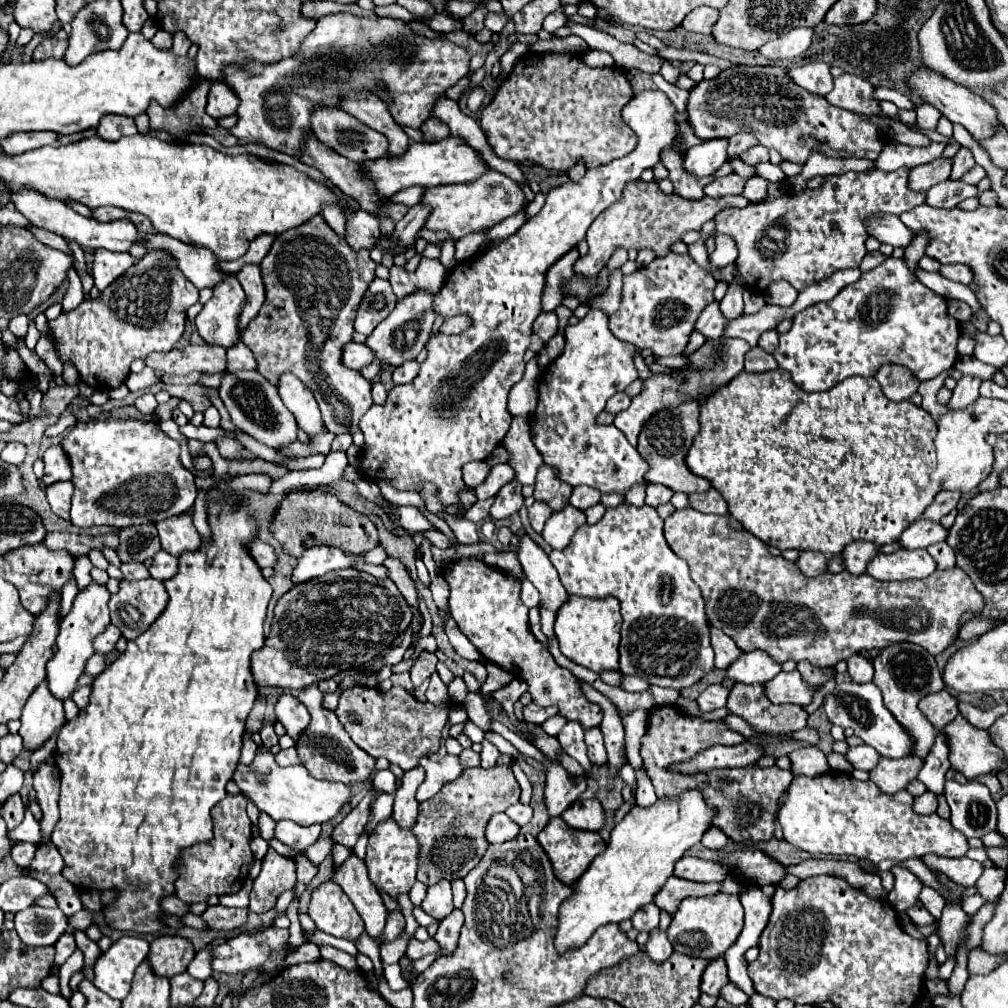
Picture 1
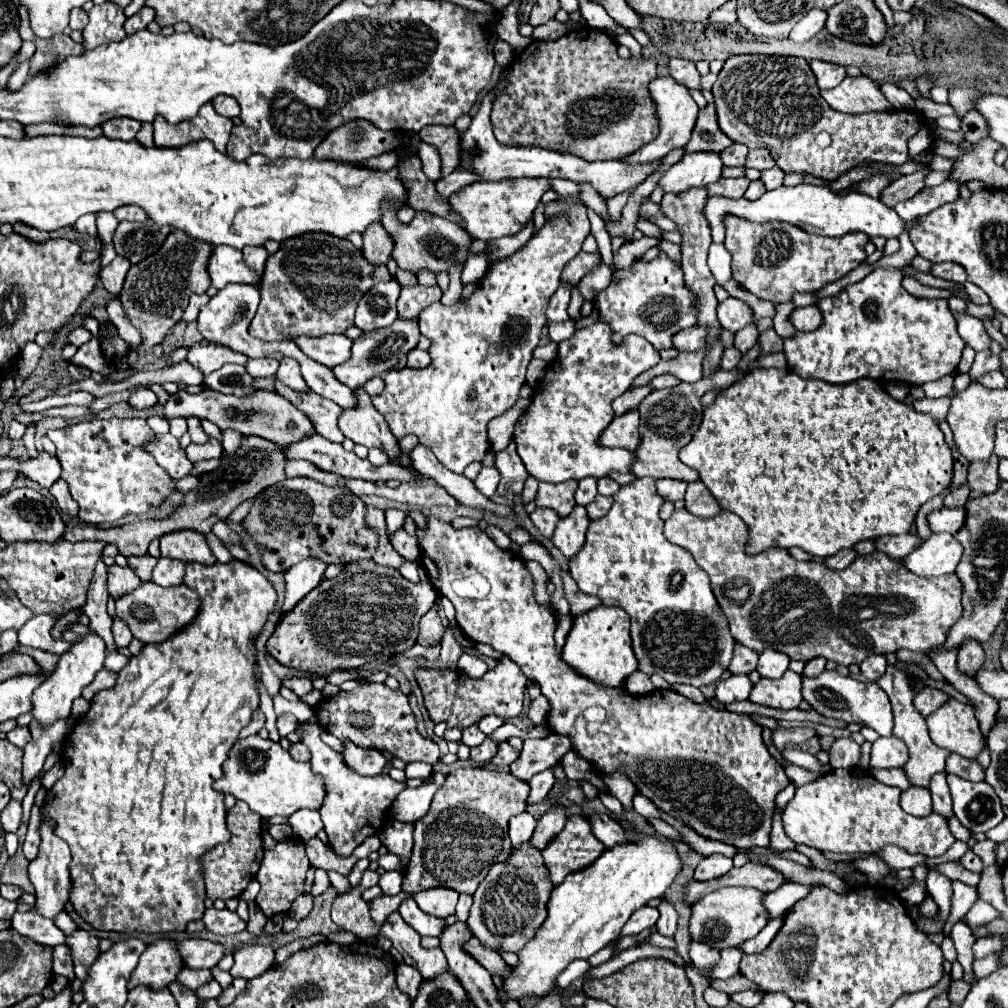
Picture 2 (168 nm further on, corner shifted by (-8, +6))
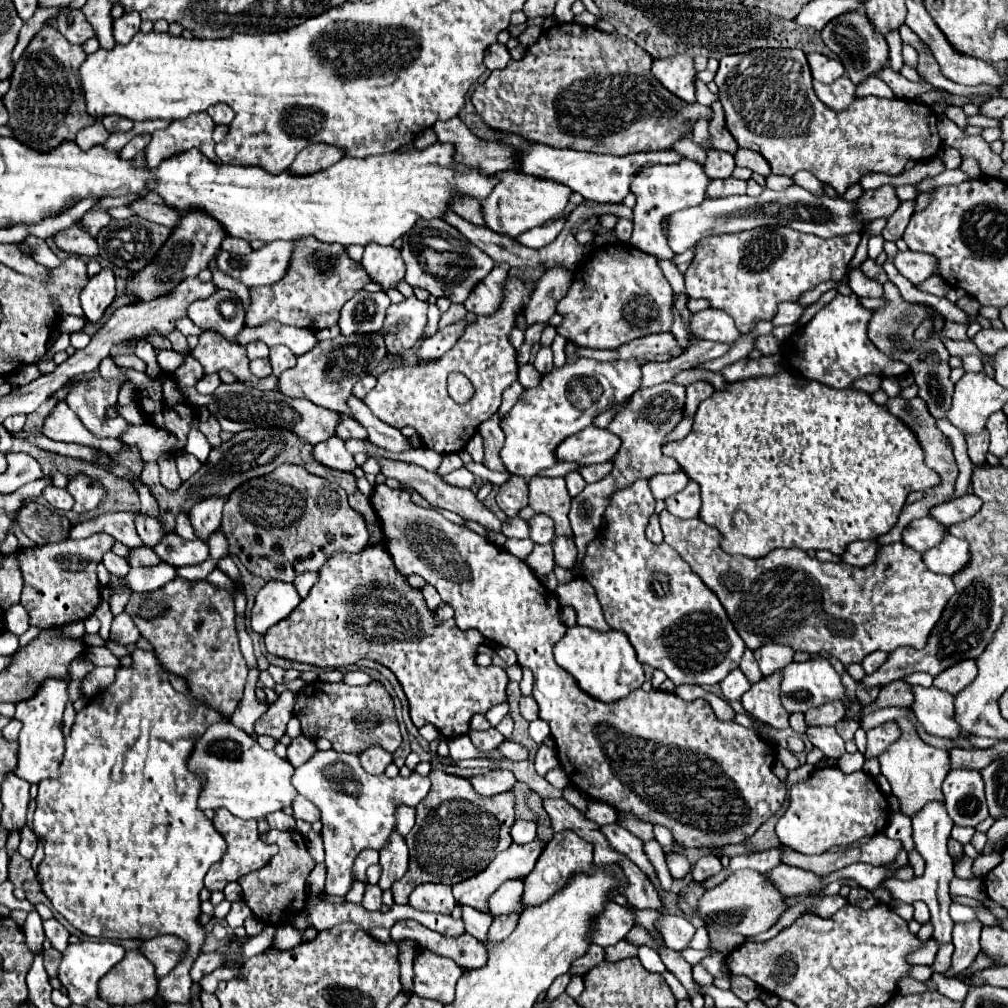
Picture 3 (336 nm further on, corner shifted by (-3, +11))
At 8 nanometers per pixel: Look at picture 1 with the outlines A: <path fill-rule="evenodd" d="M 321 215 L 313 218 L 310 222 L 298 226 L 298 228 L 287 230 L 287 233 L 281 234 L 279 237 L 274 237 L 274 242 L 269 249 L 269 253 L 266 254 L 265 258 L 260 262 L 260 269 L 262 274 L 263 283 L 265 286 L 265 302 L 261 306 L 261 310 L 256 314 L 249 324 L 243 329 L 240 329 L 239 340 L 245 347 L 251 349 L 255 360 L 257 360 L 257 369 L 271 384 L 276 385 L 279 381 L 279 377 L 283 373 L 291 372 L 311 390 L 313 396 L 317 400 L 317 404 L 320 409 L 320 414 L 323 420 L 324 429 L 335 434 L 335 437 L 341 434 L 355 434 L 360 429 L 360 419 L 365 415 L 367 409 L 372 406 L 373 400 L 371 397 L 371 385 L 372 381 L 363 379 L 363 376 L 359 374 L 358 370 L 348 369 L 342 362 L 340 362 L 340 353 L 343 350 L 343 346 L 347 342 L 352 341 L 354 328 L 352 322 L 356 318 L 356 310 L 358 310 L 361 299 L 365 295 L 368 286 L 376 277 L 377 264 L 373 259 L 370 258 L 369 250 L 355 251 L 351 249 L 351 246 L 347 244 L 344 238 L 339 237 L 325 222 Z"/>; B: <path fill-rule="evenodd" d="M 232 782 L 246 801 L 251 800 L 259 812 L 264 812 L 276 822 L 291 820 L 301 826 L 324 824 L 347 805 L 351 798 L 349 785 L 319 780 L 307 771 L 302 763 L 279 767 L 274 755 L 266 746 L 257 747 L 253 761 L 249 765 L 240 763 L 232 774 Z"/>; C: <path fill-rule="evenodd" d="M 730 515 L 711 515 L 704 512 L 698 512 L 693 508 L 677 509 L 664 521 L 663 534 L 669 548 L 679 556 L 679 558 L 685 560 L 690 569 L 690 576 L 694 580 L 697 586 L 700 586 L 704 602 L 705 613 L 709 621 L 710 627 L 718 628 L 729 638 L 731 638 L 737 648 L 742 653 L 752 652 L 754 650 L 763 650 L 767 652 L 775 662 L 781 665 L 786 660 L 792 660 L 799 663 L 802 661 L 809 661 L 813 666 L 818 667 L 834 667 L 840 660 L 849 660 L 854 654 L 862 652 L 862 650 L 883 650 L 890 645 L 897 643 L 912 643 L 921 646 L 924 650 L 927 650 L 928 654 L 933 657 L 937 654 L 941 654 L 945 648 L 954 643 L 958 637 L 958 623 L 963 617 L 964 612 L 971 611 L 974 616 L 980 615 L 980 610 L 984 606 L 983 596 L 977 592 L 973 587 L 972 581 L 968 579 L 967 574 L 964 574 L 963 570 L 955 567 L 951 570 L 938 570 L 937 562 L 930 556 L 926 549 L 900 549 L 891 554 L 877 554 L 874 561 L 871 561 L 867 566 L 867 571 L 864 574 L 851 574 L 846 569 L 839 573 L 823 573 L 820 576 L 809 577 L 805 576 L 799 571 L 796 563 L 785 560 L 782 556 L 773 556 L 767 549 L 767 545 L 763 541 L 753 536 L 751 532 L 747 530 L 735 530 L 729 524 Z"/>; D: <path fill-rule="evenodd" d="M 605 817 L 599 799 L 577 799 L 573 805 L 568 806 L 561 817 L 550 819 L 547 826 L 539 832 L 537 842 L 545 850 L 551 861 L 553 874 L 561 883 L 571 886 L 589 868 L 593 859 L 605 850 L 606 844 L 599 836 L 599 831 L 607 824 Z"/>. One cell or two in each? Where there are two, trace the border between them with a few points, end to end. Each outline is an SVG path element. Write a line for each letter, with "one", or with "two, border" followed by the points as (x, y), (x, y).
A: one
B: one
C: two, border (936, 569), (922, 578), (901, 580), (881, 580), (866, 572)
D: two, border (560, 817), (572, 827), (598, 833)

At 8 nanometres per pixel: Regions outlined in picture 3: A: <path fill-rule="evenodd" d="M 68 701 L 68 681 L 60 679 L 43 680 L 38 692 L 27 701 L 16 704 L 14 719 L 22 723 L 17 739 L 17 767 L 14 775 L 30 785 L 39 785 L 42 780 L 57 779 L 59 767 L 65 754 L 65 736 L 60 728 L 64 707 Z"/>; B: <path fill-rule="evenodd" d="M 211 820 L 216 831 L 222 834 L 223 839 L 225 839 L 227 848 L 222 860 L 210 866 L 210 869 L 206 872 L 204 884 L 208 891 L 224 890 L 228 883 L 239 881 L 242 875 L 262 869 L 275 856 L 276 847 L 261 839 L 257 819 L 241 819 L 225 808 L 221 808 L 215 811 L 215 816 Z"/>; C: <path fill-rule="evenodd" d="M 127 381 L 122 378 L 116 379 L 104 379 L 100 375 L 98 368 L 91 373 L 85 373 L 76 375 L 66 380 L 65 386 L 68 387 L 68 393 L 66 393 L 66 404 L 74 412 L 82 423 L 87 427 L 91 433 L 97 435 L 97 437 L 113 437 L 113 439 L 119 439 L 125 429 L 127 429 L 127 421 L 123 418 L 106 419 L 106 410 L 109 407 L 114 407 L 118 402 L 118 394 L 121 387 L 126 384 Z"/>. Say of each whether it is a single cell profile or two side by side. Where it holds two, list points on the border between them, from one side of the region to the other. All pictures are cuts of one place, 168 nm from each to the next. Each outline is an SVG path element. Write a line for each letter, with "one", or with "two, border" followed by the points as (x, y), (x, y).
A: one
B: one
C: one

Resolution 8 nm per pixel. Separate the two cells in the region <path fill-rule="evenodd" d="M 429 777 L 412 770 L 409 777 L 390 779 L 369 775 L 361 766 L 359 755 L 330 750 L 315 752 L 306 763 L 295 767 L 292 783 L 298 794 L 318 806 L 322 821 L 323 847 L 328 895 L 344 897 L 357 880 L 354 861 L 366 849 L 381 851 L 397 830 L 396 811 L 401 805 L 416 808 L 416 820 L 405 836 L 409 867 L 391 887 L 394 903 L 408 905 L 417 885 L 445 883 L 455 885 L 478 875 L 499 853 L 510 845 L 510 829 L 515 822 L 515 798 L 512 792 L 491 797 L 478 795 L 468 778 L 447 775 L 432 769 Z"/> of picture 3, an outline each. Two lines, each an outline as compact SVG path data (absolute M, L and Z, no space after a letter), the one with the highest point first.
M330 750L315 752L306 763L295 767L292 783L298 794L318 806L322 821L323 847L328 895L344 897L357 880L354 861L366 849L381 851L397 830L396 811L401 805L417 807L430 791L430 778L412 770L409 777L390 779L386 775L369 775L361 766L359 755Z
M434 769L429 774L430 791L422 799L422 802L415 807L415 825L405 836L405 842L409 850L408 871L401 879L395 881L391 887L394 903L398 905L409 904L410 894L417 885L445 883L451 886L478 875L479 871L483 871L483 868L487 867L487 864L490 864L495 856L510 848L513 842L510 829L515 822L515 798L510 790L491 797L483 797L474 791L468 778L465 779L452 774L447 775L442 770Z

